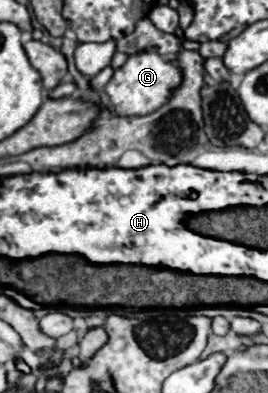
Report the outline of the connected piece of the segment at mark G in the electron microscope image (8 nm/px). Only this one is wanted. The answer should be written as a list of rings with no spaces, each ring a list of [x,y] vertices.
[[[148,50],[130,56],[122,68],[114,70],[114,76],[106,84],[104,92],[118,116],[146,116],[168,102],[172,90],[180,84],[180,80],[182,76],[174,62],[166,62],[156,50]]]

